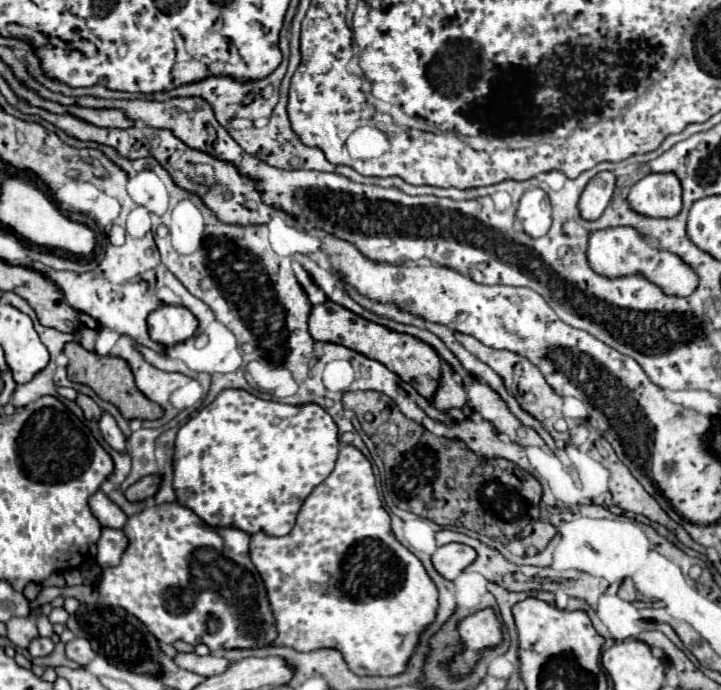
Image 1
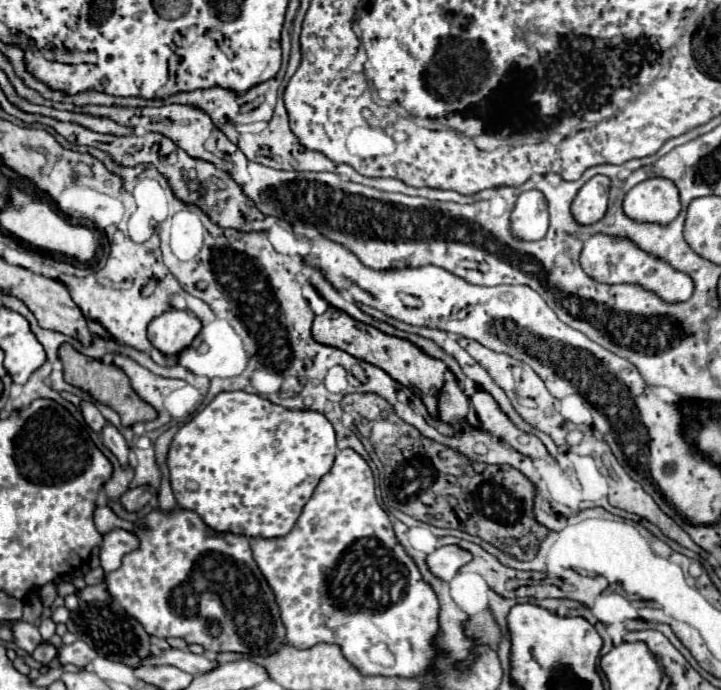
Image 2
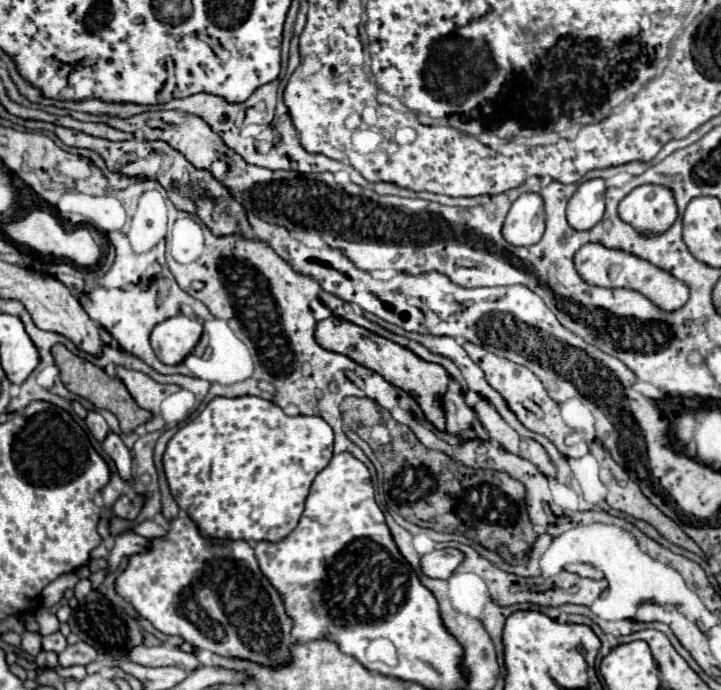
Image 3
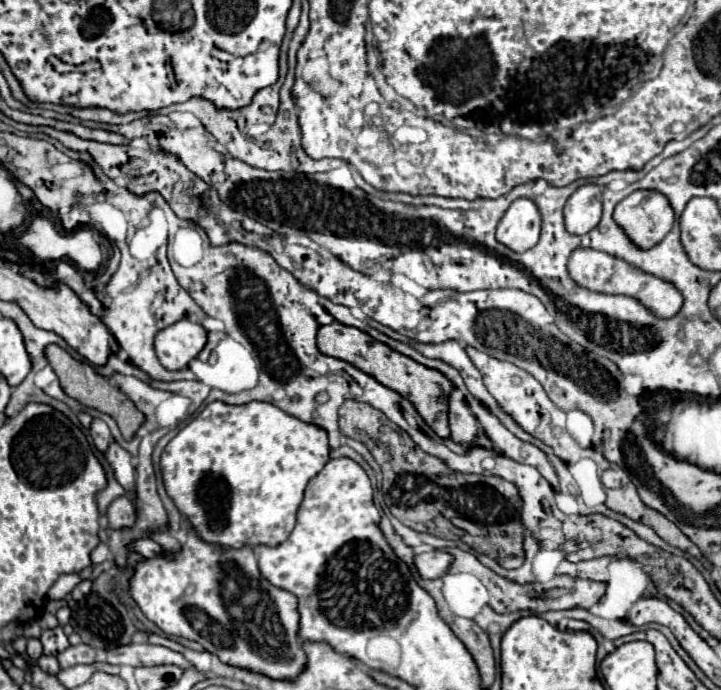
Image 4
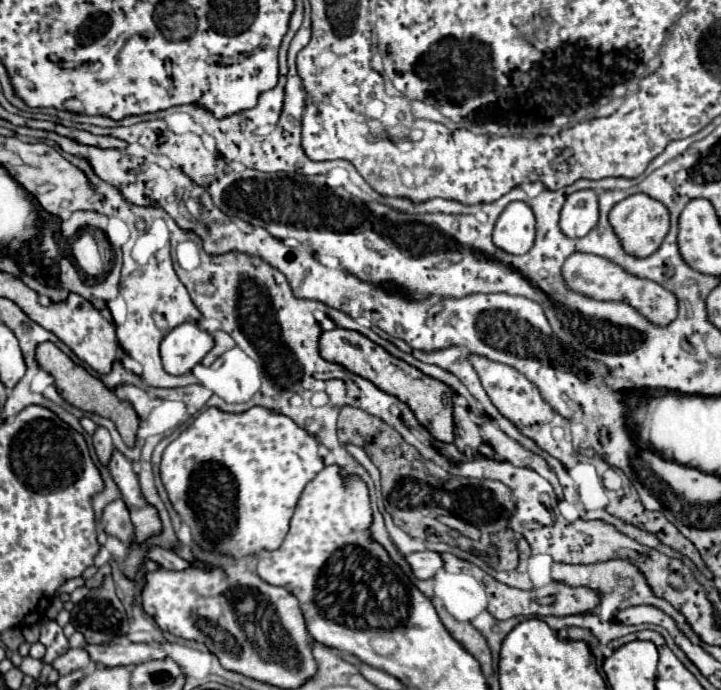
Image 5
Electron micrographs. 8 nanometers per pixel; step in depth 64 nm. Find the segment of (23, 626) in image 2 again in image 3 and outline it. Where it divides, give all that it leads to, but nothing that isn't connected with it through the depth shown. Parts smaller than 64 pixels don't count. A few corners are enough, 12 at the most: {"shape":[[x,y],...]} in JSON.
{"shape":[[30,630],[22,632],[20,648],[30,656],[42,650],[42,636]]}

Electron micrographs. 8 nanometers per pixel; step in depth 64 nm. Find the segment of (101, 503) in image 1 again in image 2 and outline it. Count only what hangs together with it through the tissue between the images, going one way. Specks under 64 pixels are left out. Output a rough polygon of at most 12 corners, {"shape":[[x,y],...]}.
{"shape":[[96,506],[94,522],[100,534],[114,528],[132,530],[110,506]]}

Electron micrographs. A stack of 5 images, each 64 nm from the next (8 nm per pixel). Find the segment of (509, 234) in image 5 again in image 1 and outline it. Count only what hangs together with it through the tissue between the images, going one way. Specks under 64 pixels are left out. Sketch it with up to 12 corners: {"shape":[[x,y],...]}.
{"shape":[[542,188],[524,192],[516,218],[526,234],[544,236],[552,208]]}

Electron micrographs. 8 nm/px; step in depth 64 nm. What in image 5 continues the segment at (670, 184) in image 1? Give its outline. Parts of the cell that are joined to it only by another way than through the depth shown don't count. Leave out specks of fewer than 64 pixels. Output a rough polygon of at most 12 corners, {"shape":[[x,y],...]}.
{"shape":[[648,194],[612,208],[610,224],[628,254],[656,252],[670,212]]}

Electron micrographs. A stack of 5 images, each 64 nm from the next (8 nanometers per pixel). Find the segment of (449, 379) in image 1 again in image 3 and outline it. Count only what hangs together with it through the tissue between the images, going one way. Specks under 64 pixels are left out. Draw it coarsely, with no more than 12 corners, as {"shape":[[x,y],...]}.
{"shape":[[458,386],[442,396],[446,430],[466,432],[472,426],[472,408]]}

